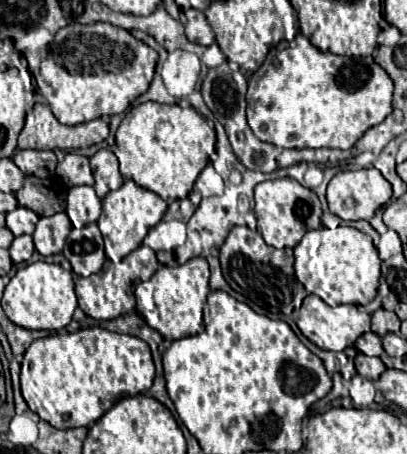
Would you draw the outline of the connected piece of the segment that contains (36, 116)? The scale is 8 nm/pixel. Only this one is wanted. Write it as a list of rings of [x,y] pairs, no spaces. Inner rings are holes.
[[[35,104],[31,110],[31,124],[19,134],[19,148],[35,150],[71,150],[87,148],[103,142],[109,136],[109,124],[101,118],[77,126],[61,124],[47,104]]]

